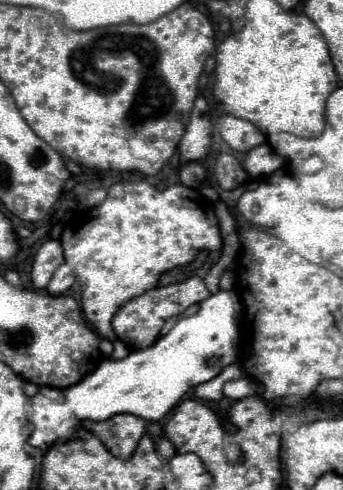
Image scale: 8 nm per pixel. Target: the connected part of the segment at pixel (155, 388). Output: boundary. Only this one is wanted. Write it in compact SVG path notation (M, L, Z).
M236 291L210 295L184 313L170 317L154 345L132 351L124 359L104 359L84 381L72 385L72 389L62 389L64 401L44 405L42 415L32 415L32 423L56 427L68 417L106 421L116 413L132 413L146 421L160 421L183 399L188 389L214 379L224 367L236 361L242 309L244 305Z

